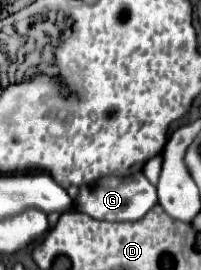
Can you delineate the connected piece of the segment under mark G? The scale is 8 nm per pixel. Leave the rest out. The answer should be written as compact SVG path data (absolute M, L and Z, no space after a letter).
M134 173L128 177L102 177L94 185L82 185L78 197L74 199L74 209L86 213L100 221L140 221L150 207L156 205L156 187L144 177L144 173Z

